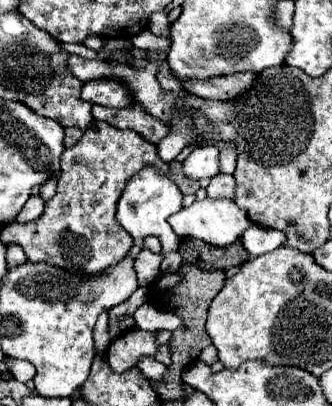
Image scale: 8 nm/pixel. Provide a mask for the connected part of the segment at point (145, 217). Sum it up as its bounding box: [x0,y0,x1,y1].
[116,167,182,251]

